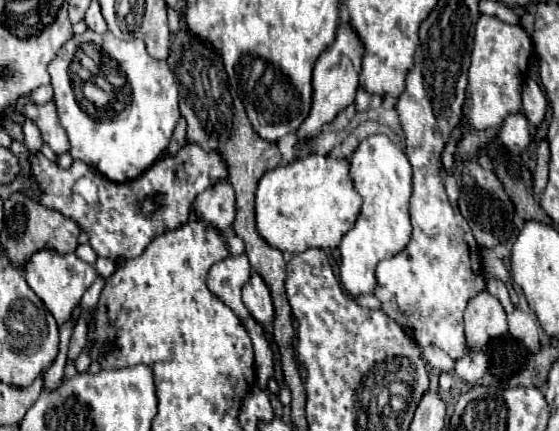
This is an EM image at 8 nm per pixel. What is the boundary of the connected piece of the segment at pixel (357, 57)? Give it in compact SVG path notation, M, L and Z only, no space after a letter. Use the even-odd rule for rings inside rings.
M341 22L337 28L335 42L317 58L315 70L313 70L313 106L309 118L301 124L297 134L301 140L317 136L325 124L329 124L341 110L345 110L355 100L355 92L359 86L359 74L361 74L361 62L365 56L365 46L353 26L349 22Z

